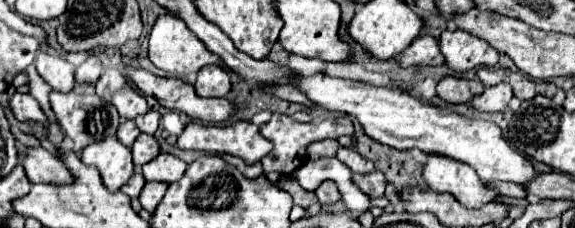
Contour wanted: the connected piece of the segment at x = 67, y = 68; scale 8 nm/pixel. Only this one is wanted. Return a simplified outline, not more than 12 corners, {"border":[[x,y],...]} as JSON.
{"border":[[48,52],[36,58],[38,74],[56,92],[74,88],[74,66]]}

